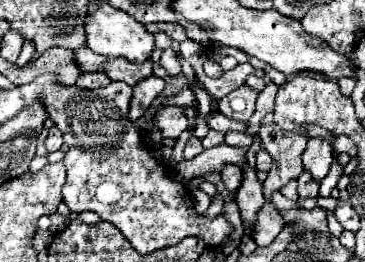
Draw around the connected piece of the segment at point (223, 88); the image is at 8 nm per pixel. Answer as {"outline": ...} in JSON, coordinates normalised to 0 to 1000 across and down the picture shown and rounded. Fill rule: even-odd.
{"outline":[[[660,240],[660,248],[649,248],[644,263],[616,271],[600,302],[578,302],[578,294],[562,286],[556,309],[551,309],[551,324],[562,324],[567,355],[584,355],[584,378],[589,378],[589,370],[605,378],[611,363],[622,363],[622,355],[644,347],[649,332],[660,332],[660,324],[671,317],[677,286],[688,286],[693,271],[699,271],[699,263],[693,263],[682,240]]]}

